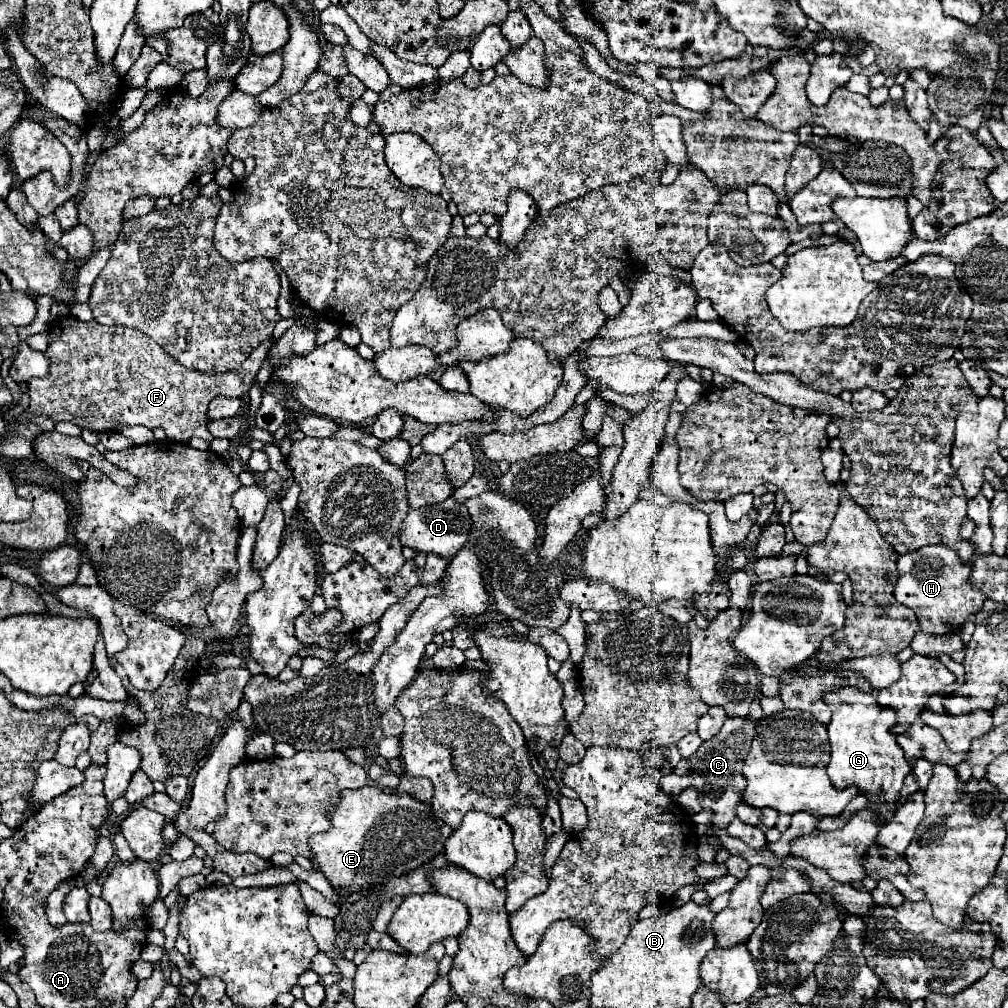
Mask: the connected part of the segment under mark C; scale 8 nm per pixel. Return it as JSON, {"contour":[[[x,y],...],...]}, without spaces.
{"contour":[[[726,719],[720,733],[704,743],[696,755],[690,757],[692,763],[692,775],[690,775],[690,785],[698,789],[698,799],[702,809],[712,811],[712,821],[710,821],[710,831],[706,833],[708,839],[700,841],[696,851],[700,861],[704,863],[714,863],[716,853],[724,847],[722,841],[718,839],[718,831],[726,829],[730,825],[730,821],[736,817],[734,815],[734,807],[740,803],[740,791],[744,789],[744,781],[742,781],[742,765],[744,765],[744,757],[748,755],[750,743],[756,735],[756,723],[748,721],[748,719]]]}

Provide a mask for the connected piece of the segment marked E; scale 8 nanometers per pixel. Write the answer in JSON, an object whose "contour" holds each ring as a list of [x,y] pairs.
{"contour":[[[366,785],[356,791],[342,791],[342,799],[334,811],[328,815],[332,827],[324,833],[310,837],[310,853],[314,865],[324,873],[330,885],[338,891],[340,903],[344,903],[354,891],[362,891],[366,887],[374,887],[388,877],[398,877],[418,869],[420,865],[434,859],[438,853],[444,851],[446,839],[454,833],[446,823],[442,823],[434,813],[432,807],[426,803],[416,801],[410,795],[386,793],[380,787]]]}

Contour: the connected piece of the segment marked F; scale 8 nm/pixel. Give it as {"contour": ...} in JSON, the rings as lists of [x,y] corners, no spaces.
{"contour":[[[64,317],[52,321],[48,337],[52,341],[44,355],[50,359],[50,371],[44,377],[28,381],[26,393],[30,405],[20,415],[20,421],[46,415],[58,423],[70,421],[80,429],[96,433],[116,431],[122,425],[164,427],[167,440],[178,443],[188,443],[192,437],[212,441],[206,429],[208,403],[218,395],[242,397],[248,393],[276,343],[274,339],[262,341],[238,371],[210,375],[182,367],[152,337],[138,329],[132,331],[120,325],[108,327],[98,321],[84,323],[74,317]]]}

